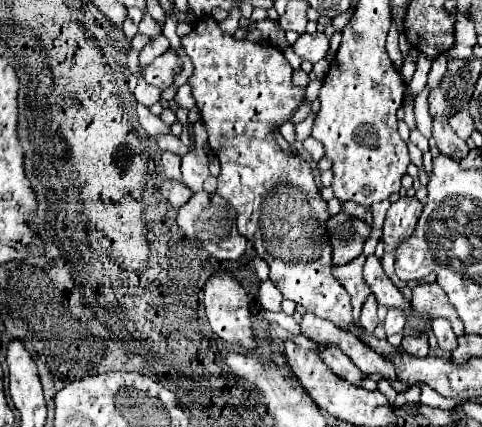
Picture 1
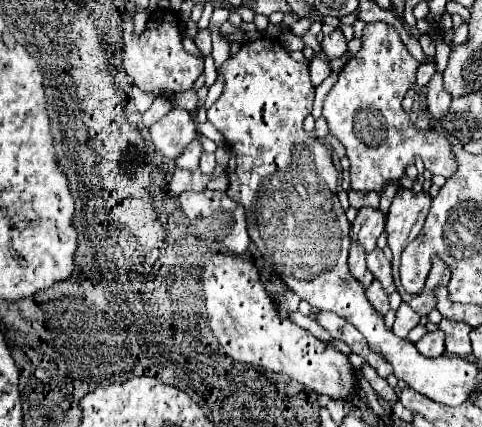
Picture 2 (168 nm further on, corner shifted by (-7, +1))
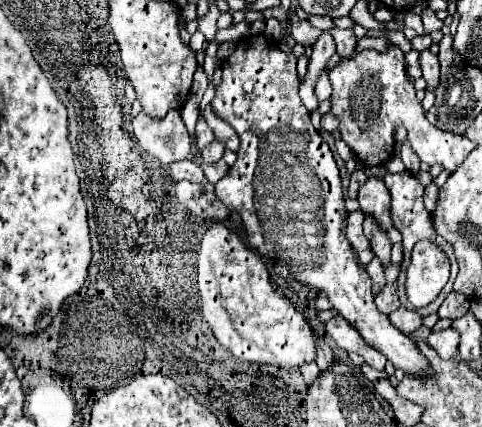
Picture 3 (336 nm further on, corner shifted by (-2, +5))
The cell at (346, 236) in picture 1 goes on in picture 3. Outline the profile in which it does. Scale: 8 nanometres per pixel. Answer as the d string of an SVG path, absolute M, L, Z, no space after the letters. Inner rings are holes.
M369 177L365 185L359 189L357 201L361 203L361 211L367 215L373 215L375 221L381 225L381 229L391 229L391 195L385 187L385 183L377 177Z

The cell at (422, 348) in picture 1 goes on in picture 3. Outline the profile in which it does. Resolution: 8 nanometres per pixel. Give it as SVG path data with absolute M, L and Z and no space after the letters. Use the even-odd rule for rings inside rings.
M453 327L443 331L433 331L427 343L439 353L439 357L453 357L459 349L459 333Z

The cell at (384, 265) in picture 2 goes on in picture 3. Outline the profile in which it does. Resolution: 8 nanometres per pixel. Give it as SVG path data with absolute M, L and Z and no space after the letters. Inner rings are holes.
M365 215L363 231L365 231L365 235L367 235L369 241L371 241L373 253L381 259L383 265L387 265L389 259L391 259L391 245L393 245L391 239L387 237L387 231L383 231L383 229L377 225L377 221L375 221L373 217L369 217L369 215Z

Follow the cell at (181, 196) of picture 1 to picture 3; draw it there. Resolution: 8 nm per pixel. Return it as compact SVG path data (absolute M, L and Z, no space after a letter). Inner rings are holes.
M185 159L185 161L179 161L179 163L171 165L171 175L173 175L175 181L183 181L183 179L189 179L193 183L206 181L203 169L193 159Z

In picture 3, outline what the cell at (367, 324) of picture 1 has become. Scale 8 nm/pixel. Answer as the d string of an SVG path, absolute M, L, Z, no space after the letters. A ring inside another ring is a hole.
M373 257L373 261L371 261L371 263L369 263L365 269L367 269L367 273L369 273L371 281L373 281L373 295L377 295L377 293L381 291L381 287L385 285L383 265L381 265L381 261L379 261L377 257Z

